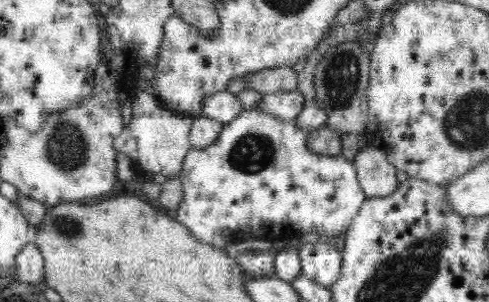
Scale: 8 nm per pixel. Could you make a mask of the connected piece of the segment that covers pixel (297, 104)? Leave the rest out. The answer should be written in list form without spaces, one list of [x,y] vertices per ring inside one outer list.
[[[292,90],[292,92],[278,92],[262,96],[260,106],[254,110],[274,115],[280,120],[292,120],[300,115],[305,104],[304,96],[298,90]]]

